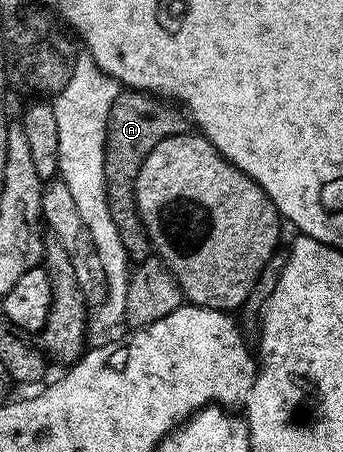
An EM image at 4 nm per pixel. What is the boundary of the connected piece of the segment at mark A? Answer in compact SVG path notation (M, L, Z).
M122 90L107 114L107 134L105 135L107 202L111 210L111 222L115 222L115 230L119 230L119 239L123 242L129 259L134 265L142 264L151 255L149 235L141 221L135 198L135 182L139 178L139 170L147 154L151 154L151 150L159 142L163 142L163 138L189 132L190 128L190 121L180 107L151 96L147 92Z

